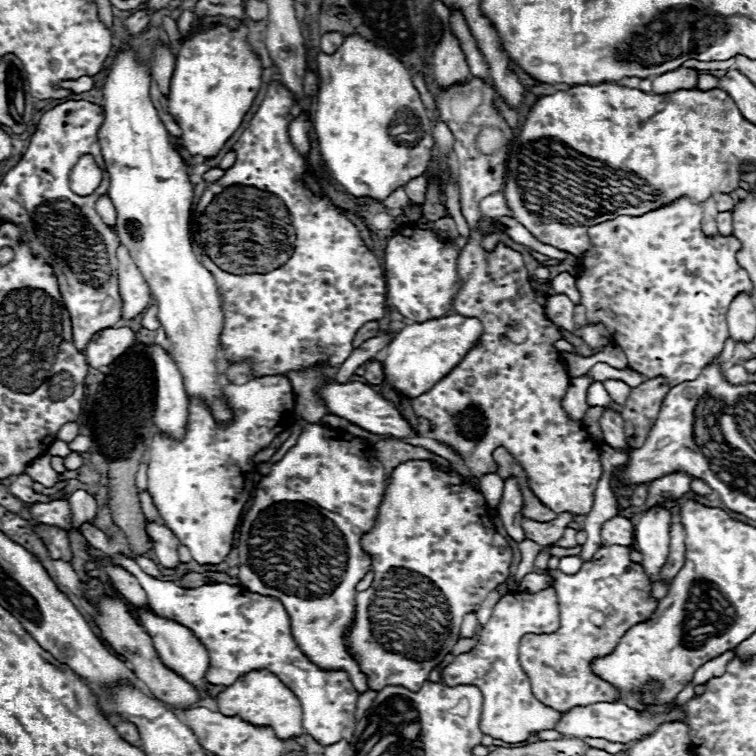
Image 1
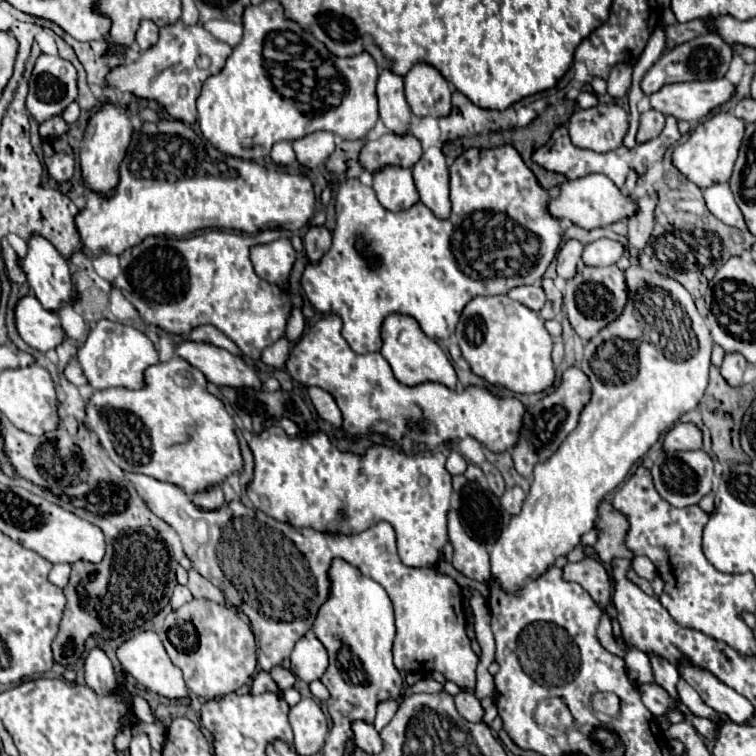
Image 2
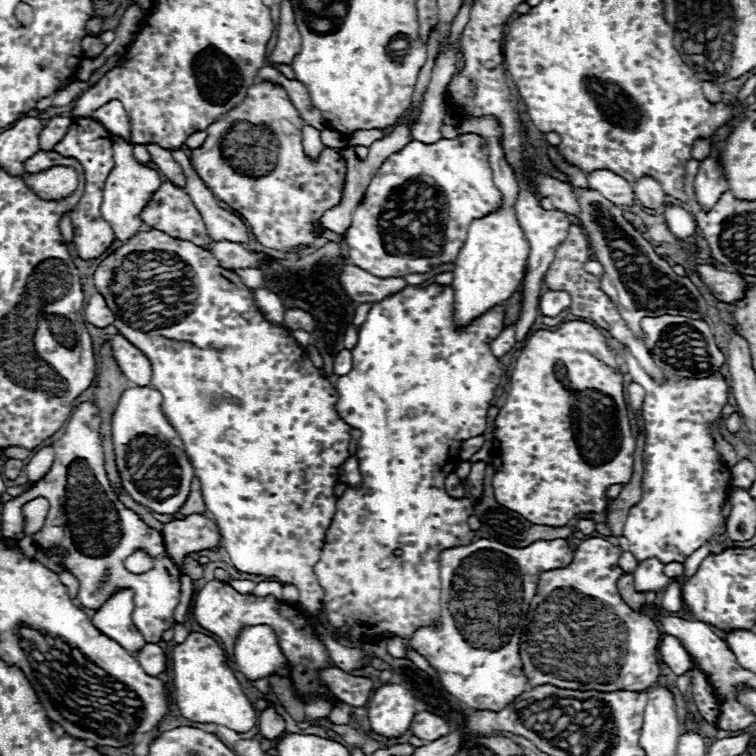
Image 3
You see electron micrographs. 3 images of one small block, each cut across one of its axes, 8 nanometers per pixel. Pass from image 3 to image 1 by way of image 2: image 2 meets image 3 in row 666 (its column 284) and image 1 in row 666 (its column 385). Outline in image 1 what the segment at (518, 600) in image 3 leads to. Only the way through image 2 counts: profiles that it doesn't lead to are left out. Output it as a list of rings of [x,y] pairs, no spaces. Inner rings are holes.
[[[544,588],[540,592],[514,592],[504,594],[488,624],[478,634],[478,644],[472,652],[456,656],[442,670],[442,684],[460,686],[472,684],[482,692],[482,716],[480,730],[502,742],[524,742],[540,730],[550,730],[556,726],[562,712],[556,712],[542,702],[538,702],[530,690],[530,680],[518,662],[518,646],[524,634],[552,634],[560,626],[558,600],[554,588]]]

